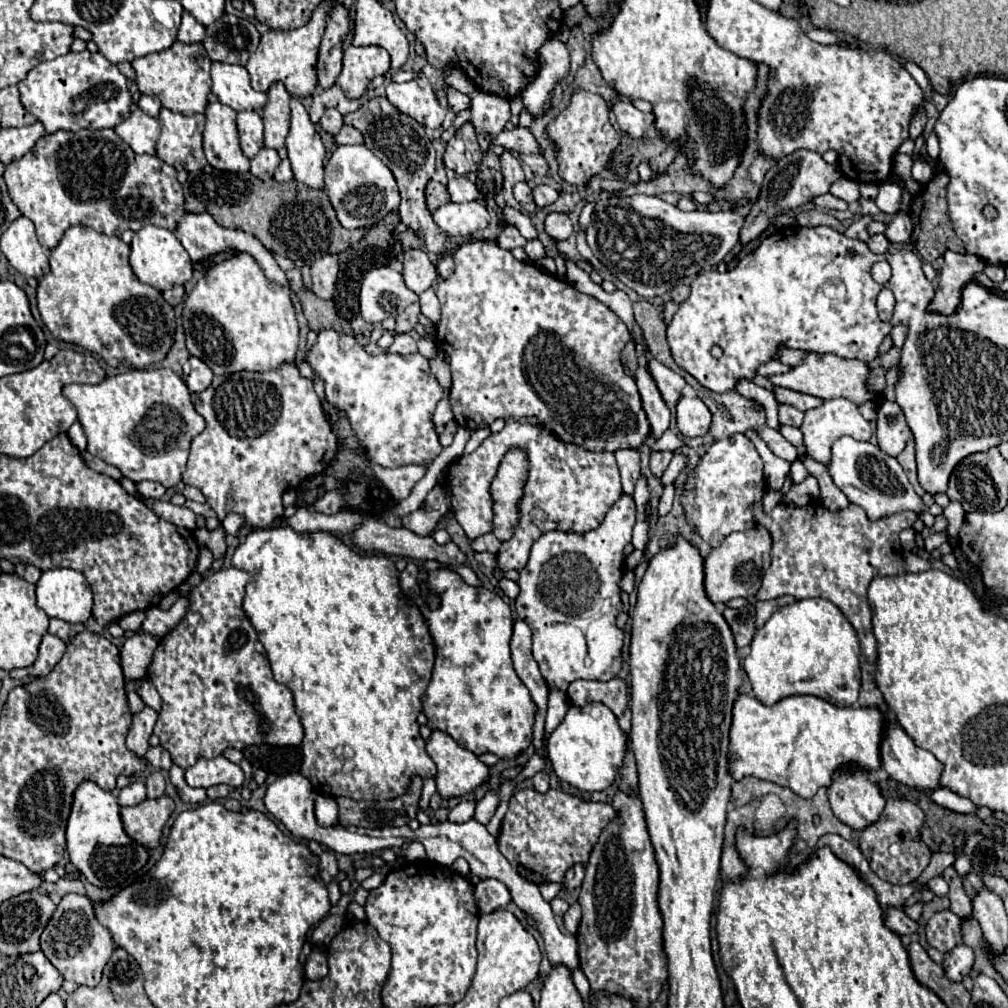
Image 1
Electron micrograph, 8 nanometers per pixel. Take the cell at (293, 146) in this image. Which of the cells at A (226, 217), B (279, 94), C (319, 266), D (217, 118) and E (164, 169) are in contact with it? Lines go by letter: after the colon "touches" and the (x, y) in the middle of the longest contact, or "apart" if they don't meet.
A: touches (307, 185)
B: touches (288, 122)
C: apart
D: apart
E: apart

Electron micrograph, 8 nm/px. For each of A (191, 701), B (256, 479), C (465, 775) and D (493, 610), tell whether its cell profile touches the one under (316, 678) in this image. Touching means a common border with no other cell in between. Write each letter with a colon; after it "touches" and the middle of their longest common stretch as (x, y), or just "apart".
A: touches (266, 654)
B: touches (263, 527)
C: touches (430, 757)
D: touches (434, 659)

